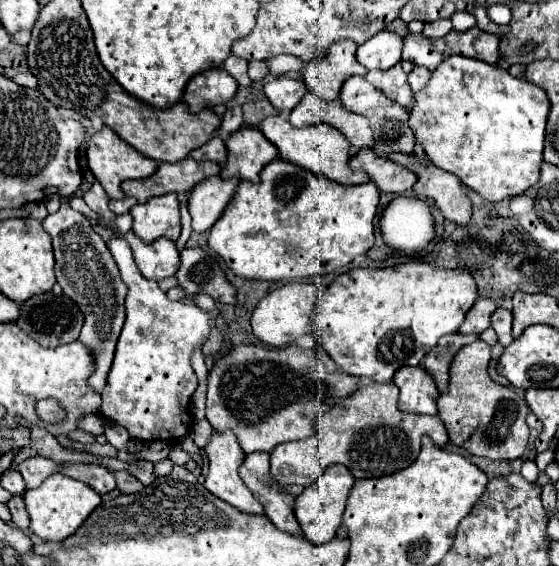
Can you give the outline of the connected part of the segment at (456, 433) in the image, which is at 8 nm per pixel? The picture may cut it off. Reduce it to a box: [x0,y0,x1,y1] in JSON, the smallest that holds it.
[438,341,528,459]

